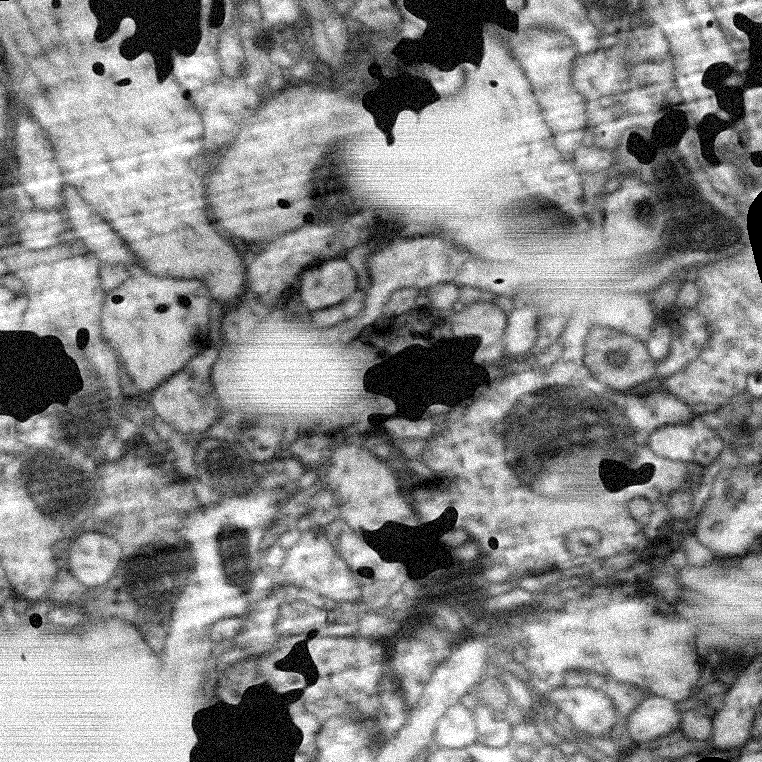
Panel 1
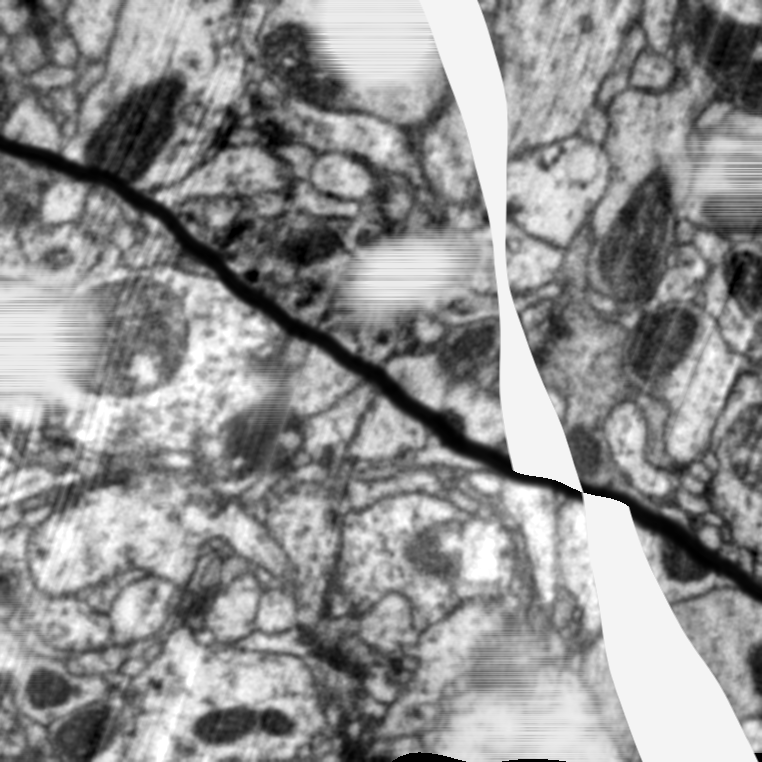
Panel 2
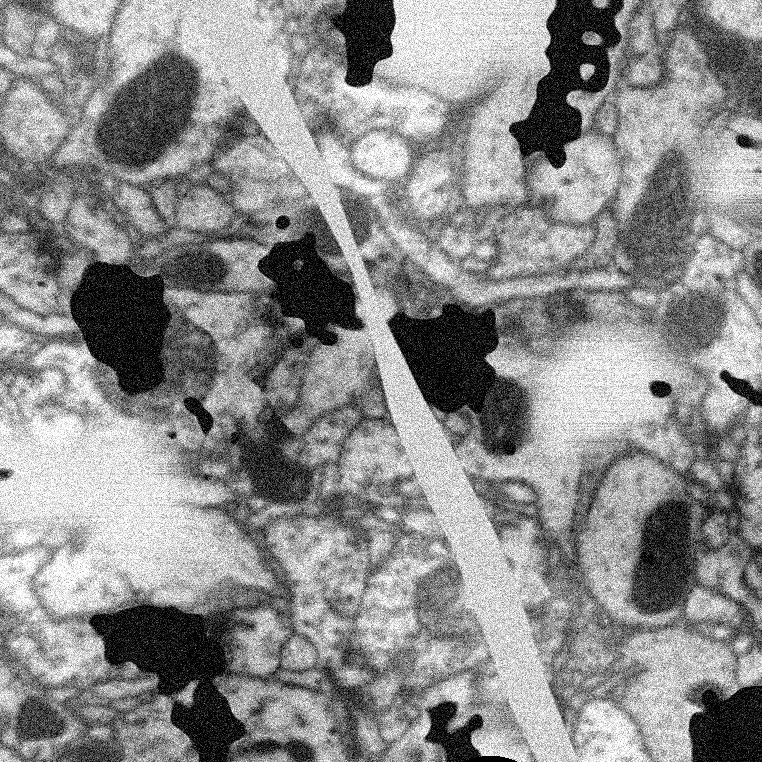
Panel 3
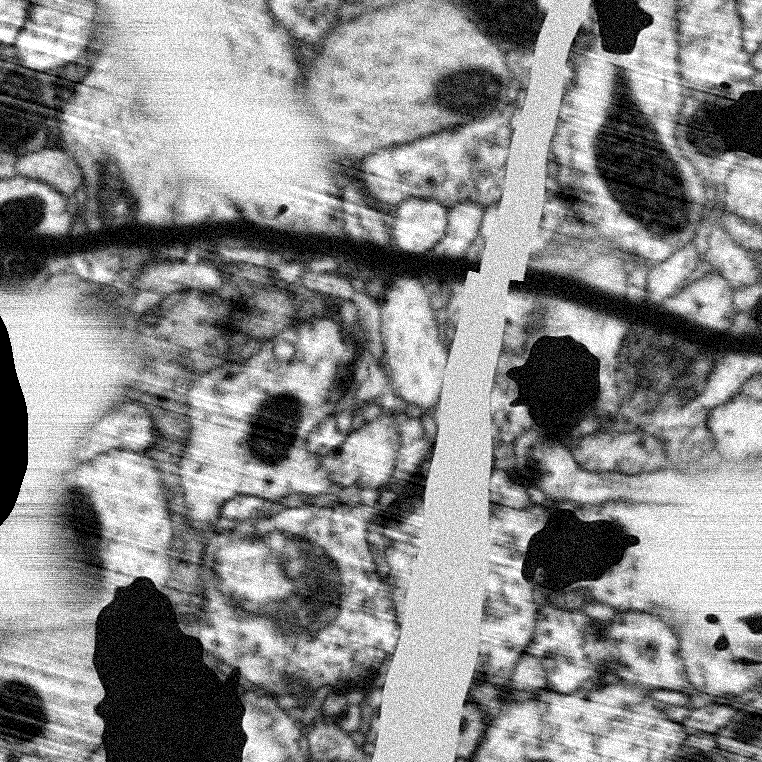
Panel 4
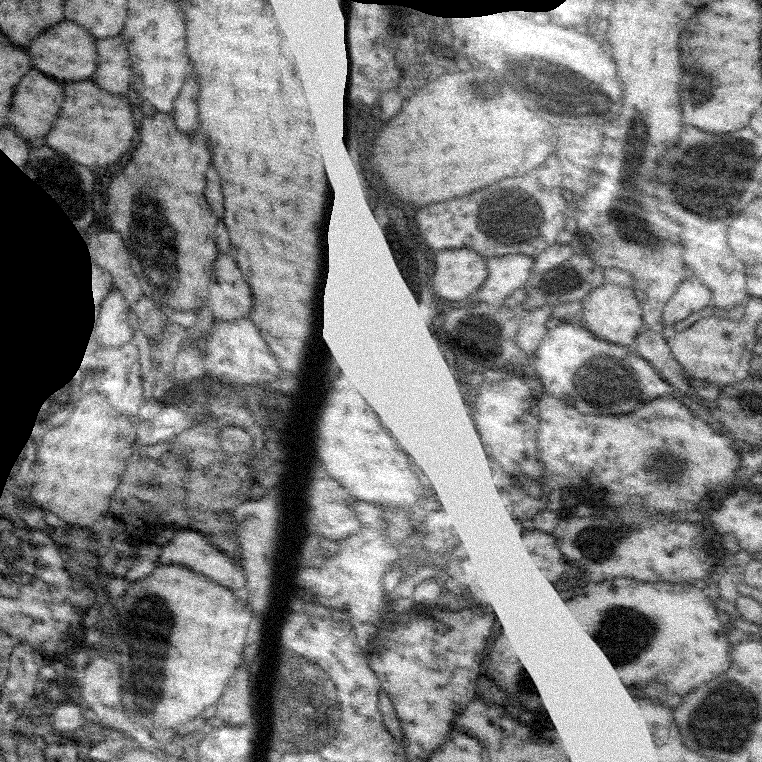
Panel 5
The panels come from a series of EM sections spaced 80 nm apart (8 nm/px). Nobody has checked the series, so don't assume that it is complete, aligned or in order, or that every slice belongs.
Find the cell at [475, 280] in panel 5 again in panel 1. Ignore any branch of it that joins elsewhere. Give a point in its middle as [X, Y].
[328, 284]

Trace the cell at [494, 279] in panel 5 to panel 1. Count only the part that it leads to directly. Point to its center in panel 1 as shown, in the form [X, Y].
[323, 320]

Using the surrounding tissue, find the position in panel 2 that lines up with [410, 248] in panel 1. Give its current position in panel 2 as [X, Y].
[255, 153]

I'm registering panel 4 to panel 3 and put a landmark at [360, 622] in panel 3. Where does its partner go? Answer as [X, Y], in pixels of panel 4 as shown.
[390, 615]

